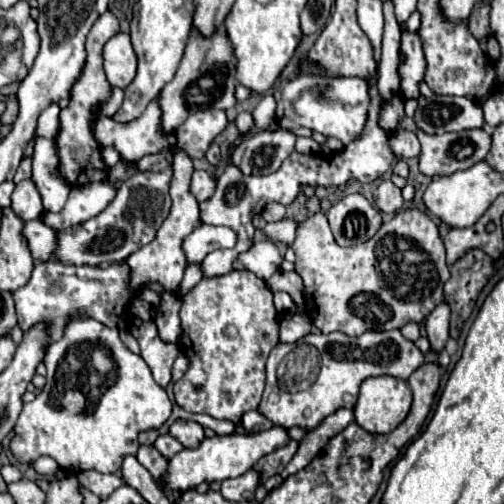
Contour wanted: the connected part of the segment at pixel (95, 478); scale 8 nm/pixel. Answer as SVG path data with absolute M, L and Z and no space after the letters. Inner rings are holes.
M81 471L79 481L85 489L95 493L99 499L107 499L117 487L123 485L123 481L117 475L103 475L97 471Z

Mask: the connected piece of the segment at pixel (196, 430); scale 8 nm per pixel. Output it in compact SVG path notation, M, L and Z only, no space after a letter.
M177 419L173 425L171 425L171 429L169 429L169 433L179 441L179 443L183 443L183 447L187 447L187 449L195 449L195 447L199 447L199 443L203 441L203 427L199 425L199 423L195 423L195 421L183 421L183 419Z

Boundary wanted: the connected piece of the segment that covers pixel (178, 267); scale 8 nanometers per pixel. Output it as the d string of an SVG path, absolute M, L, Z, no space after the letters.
M177 149L175 155L173 155L173 179L171 179L173 207L171 207L171 213L163 221L163 225L159 227L157 237L149 245L141 247L133 255L129 255L129 259L123 261L123 263L129 263L129 283L127 283L127 287L129 287L131 293L135 293L139 287L143 287L145 281L157 281L167 291L177 291L179 289L179 283L183 281L183 273L185 273L185 267L187 267L187 255L181 247L183 239L187 235L191 235L193 229L197 229L201 225L199 201L195 199L195 195L189 189L191 173L193 173L191 157L183 149Z

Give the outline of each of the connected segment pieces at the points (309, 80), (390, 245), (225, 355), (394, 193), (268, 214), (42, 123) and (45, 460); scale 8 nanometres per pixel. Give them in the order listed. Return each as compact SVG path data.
M299 75L287 83L281 101L277 103L277 121L281 127L293 129L293 123L319 131L325 137L335 137L349 145L361 139L369 113L369 83L361 77L327 77L327 75Z
M419 209L399 211L389 223L381 225L375 237L355 247L337 245L325 213L317 211L313 217L309 217L297 227L293 251L297 257L295 271L305 283L303 295L307 315L321 333L341 331L349 337L359 337L365 331L401 329L409 321L421 323L443 301L443 285L449 279L449 267L445 263L445 245L439 235L439 227L429 215Z
M233 271L223 277L201 279L185 293L181 307L183 339L179 347L189 359L189 371L175 383L175 401L193 413L207 413L213 419L229 419L239 423L241 417L257 409L265 389L265 363L271 349L279 343L279 317L273 307L273 293L263 279L249 271Z
M381 181L381 185L373 193L375 207L383 213L397 213L403 207L401 189L395 187L391 181Z
M271 203L263 211L265 221L281 221L283 217L285 217L285 205L281 205L281 203Z
M51 105L49 109L43 111L43 115L39 115L39 123L37 123L37 135L45 137L45 139L53 139L59 131L59 107Z
M39 457L39 459L33 463L33 467L35 467L37 473L41 473L41 475L49 475L49 477L53 477L53 475L59 471L57 461L51 459L51 457Z

